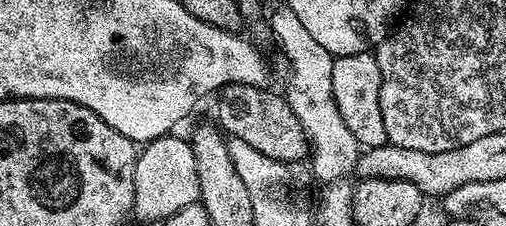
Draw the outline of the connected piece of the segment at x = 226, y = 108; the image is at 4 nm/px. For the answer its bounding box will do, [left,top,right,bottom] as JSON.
[215,83,309,165]

